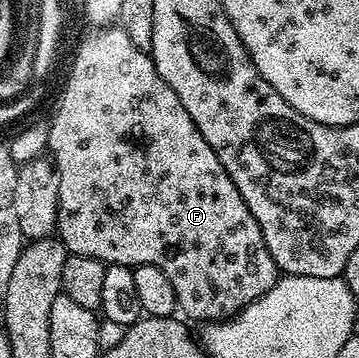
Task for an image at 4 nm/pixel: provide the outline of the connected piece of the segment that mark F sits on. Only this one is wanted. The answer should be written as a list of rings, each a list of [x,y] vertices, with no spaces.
[[[98,28],[93,31],[78,46],[78,55],[70,66],[70,75],[66,78],[66,87],[62,90],[62,99],[54,110],[54,118],[49,119],[50,141],[48,147],[49,157],[58,172],[58,229],[57,237],[61,238],[70,254],[80,256],[92,256],[96,260],[112,266],[136,267],[144,264],[152,264],[168,276],[172,283],[172,289],[176,291],[178,310],[198,310],[198,318],[202,324],[209,324],[219,320],[233,318],[239,310],[243,310],[248,304],[255,302],[264,292],[268,292],[277,284],[280,271],[276,260],[272,260],[272,252],[264,244],[264,236],[260,232],[260,224],[256,224],[256,216],[248,212],[248,204],[244,204],[244,196],[232,184],[232,176],[224,172],[224,164],[220,164],[220,156],[212,152],[208,140],[200,136],[200,128],[188,116],[184,104],[168,88],[168,84],[156,72],[154,60],[147,51],[136,48],[132,40],[120,28]]]

